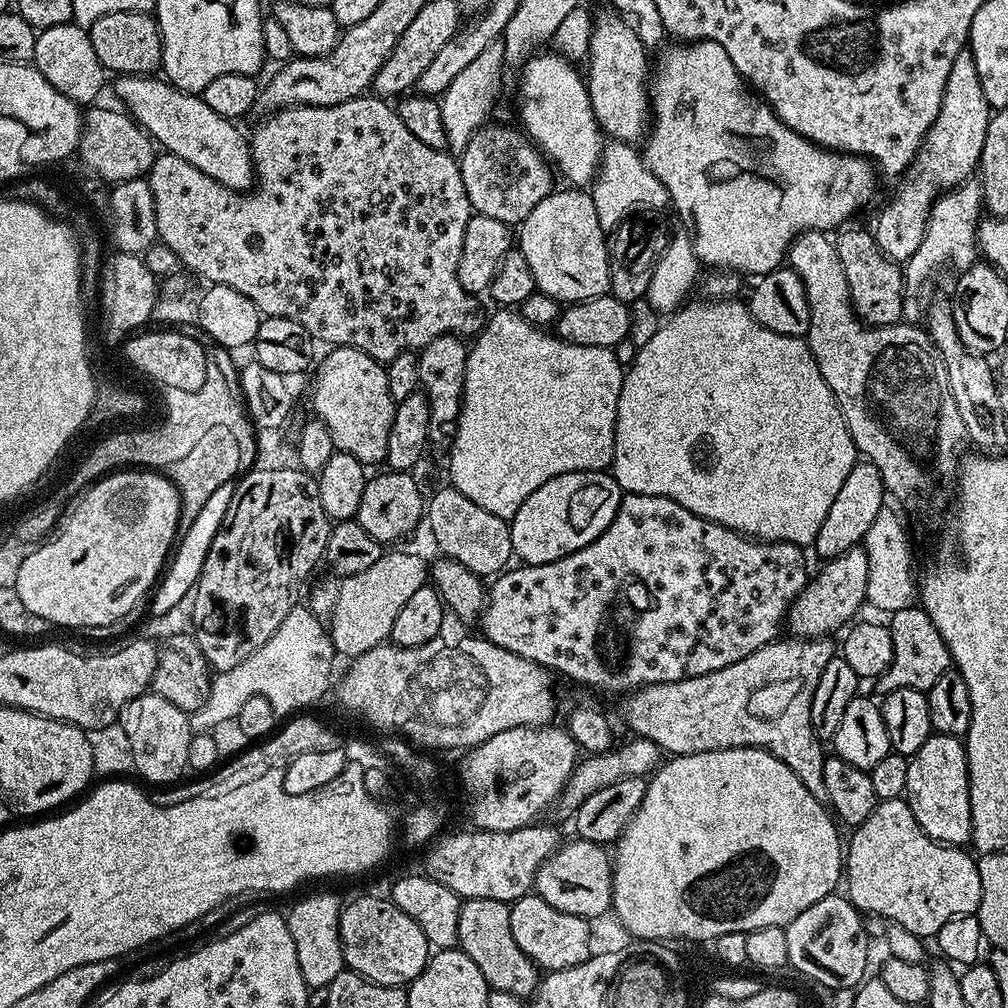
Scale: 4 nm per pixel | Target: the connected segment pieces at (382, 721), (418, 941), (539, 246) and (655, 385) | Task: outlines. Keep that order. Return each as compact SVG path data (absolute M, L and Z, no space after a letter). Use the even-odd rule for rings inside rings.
M464 636L453 644L445 638L437 638L422 646L409 648L397 648L391 642L380 643L355 657L353 664L356 665L341 678L340 685L335 685L334 693L346 711L369 720L376 728L393 728L394 733L405 741L424 750L467 750L484 744L486 738L494 738L494 734L502 734L502 730L551 725L556 716L556 696L552 693L553 673L540 664L530 662L510 650L502 650L502 646L494 646L489 640L476 636Z
M360 896L340 909L340 945L344 963L375 984L398 988L411 984L428 964L430 945L410 914L402 914L391 898Z
M580 186L553 190L518 226L518 250L534 274L537 289L565 305L605 295L612 283L606 233L598 226L591 191Z
M703 298L697 304L688 302L683 305L671 317L669 324L664 324L645 344L639 345L636 353L636 361L624 373L624 385L620 391L618 398L618 414L616 415L616 441L614 442L614 454L610 465L610 475L616 479L616 488L624 494L646 494L647 496L668 496L674 502L678 502L678 506L686 506L686 510L690 510L690 514L698 514L707 520L718 522L722 526L732 528L736 532L742 532L745 536L751 536L754 540L763 540L771 542L773 540L781 540L782 542L790 542L791 544L799 544L801 546L815 545L818 538L818 530L822 530L822 522L826 522L826 514L830 510L830 506L834 502L834 497L838 494L838 490L842 490L842 482L846 482L846 474L850 474L850 470L858 463L858 453L856 446L851 440L850 431L848 431L846 422L840 413L838 402L835 400L834 394L830 390L830 386L826 384L825 378L819 372L818 364L815 361L814 354L808 349L808 343L804 338L799 336L787 336L786 334L778 334L774 330L766 330L766 326L762 326L752 316L748 310L747 303L741 302L736 298Z

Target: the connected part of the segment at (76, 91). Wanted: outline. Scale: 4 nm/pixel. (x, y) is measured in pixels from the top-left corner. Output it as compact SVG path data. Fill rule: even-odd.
M73 22L41 29L36 35L31 61L33 67L36 67L59 93L65 94L72 101L81 106L97 101L95 99L104 86L106 69L101 66L85 27Z

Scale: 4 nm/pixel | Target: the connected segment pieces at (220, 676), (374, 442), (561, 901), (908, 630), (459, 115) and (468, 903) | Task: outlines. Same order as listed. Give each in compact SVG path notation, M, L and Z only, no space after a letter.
M297 604L292 607L290 613L282 620L282 625L278 630L258 648L249 658L244 658L242 662L234 666L233 670L219 672L213 677L210 694L207 695L206 702L198 711L189 713L191 730L197 732L215 731L221 722L233 721L242 708L242 703L249 697L264 697L270 699L270 704L274 707L274 712L278 718L288 718L316 701L331 689L332 666L336 659L333 642L329 634L327 625L323 619L315 615L307 605Z
M333 347L332 352L315 369L316 377L312 380L312 408L315 419L330 430L330 438L334 442L337 452L345 452L365 466L380 464L386 454L386 442L390 438L390 426L394 422L397 401L390 398L390 386L386 382L387 367L381 361L370 358L357 348Z
M572 838L569 844L561 843L560 849L538 870L535 895L566 914L593 918L607 913L612 907L612 862L605 845Z
M913 606L891 613L890 627L894 642L894 658L890 666L875 681L880 694L887 694L899 688L909 688L927 694L953 667L952 655L948 652L942 634L934 626L934 622L926 615L923 607Z
M498 39L490 46L486 46L486 50L482 50L482 54L478 54L478 58L474 58L474 62L470 62L470 66L466 66L466 70L462 70L462 74L458 74L458 78L450 82L444 95L439 97L442 126L446 130L448 148L453 153L463 152L470 138L474 138L474 134L483 128L491 117L488 115L492 112L492 103L495 102L496 94L500 90L500 75L504 71L504 41Z
M490 898L464 900L458 918L458 938L460 951L474 958L474 966L482 970L482 978L486 978L489 989L506 990L521 998L531 997L535 993L542 972L529 956L522 954L518 942L514 942L514 934L510 934L509 905Z

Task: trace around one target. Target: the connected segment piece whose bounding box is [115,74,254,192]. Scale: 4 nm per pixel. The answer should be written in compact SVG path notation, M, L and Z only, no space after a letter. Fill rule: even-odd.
M152 74L115 77L116 96L128 115L164 152L173 152L178 158L190 162L190 166L198 166L202 174L210 174L210 178L222 186L236 192L249 191L254 184L249 137L245 133L243 136L233 121L214 114L214 110L206 106L203 95L183 92L172 87L167 79L156 78Z

